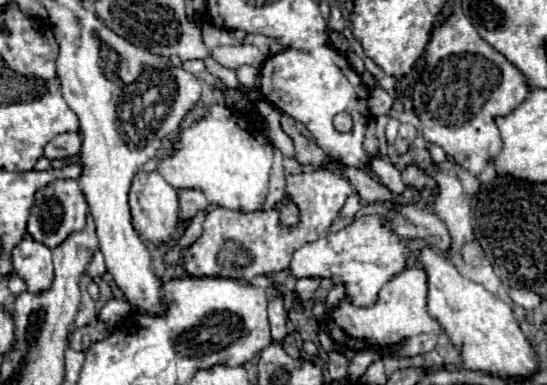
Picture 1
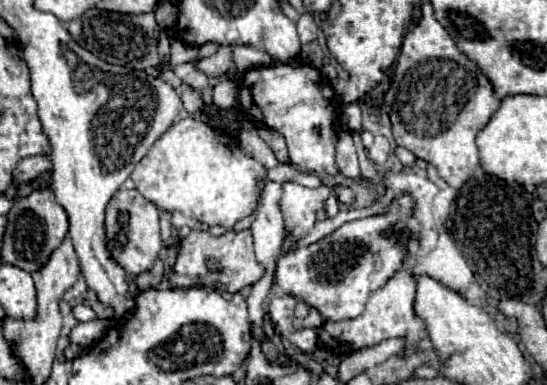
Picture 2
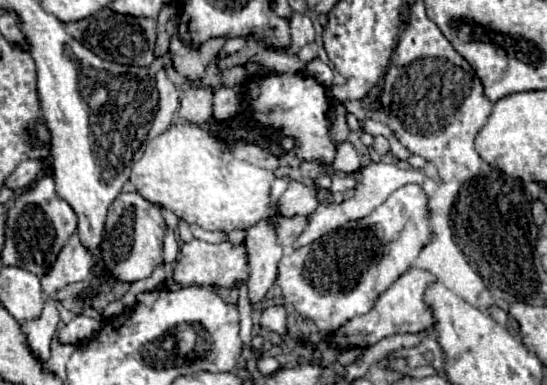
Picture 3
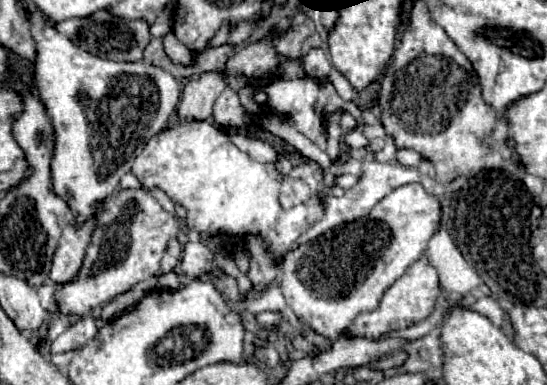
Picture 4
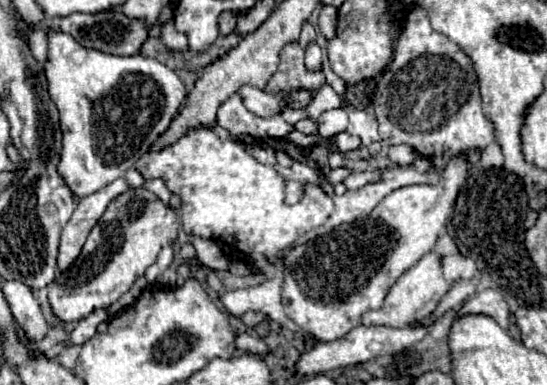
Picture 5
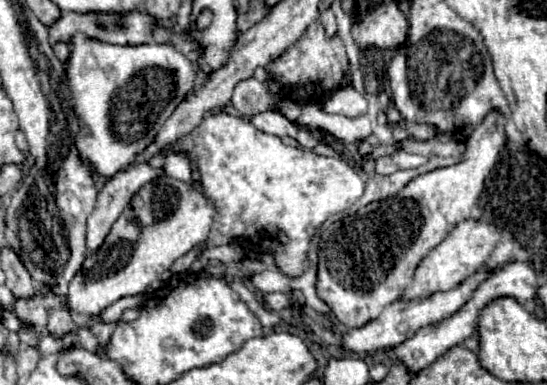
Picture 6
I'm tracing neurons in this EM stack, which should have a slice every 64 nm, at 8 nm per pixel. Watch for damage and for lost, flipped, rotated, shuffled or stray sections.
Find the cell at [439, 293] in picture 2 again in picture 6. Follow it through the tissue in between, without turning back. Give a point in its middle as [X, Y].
[515, 347]

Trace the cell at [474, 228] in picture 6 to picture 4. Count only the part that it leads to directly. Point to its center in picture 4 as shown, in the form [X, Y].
[412, 298]

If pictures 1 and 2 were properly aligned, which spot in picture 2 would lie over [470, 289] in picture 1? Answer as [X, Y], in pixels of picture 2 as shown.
[452, 297]

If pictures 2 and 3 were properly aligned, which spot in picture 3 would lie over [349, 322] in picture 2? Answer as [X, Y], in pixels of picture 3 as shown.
[350, 324]

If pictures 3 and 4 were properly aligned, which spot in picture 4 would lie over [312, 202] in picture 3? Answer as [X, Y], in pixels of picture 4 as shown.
[309, 202]

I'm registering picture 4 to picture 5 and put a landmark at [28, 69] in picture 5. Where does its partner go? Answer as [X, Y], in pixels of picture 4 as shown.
[25, 74]

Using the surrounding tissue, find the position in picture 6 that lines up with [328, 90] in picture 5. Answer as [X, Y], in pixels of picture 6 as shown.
[348, 71]

